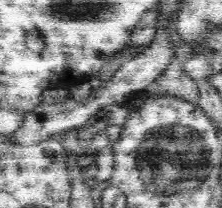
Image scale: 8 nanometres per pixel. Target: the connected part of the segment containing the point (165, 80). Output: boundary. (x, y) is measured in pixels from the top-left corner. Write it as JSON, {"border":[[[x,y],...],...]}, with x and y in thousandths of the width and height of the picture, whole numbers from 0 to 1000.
{"border":[[[779,264],[761,322],[644,433],[640,457],[766,457],[887,500],[896,433],[878,385],[829,337],[824,298]]]}

